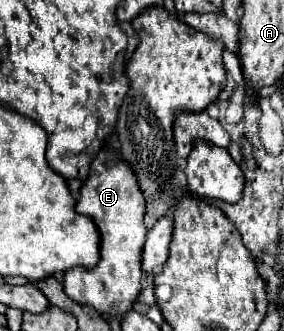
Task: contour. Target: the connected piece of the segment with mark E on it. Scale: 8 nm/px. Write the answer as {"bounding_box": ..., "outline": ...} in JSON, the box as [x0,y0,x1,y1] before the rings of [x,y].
{"bounding_box":[65,149,147,315],"outline":[[[109,149],[95,157],[91,175],[83,183],[81,197],[77,199],[77,211],[89,215],[101,233],[101,261],[93,269],[75,267],[65,271],[65,293],[75,303],[93,307],[99,313],[111,315],[111,311],[117,311],[119,315],[125,315],[133,309],[133,303],[141,293],[141,249],[147,239],[143,223],[145,199],[131,171],[127,171]]]}

